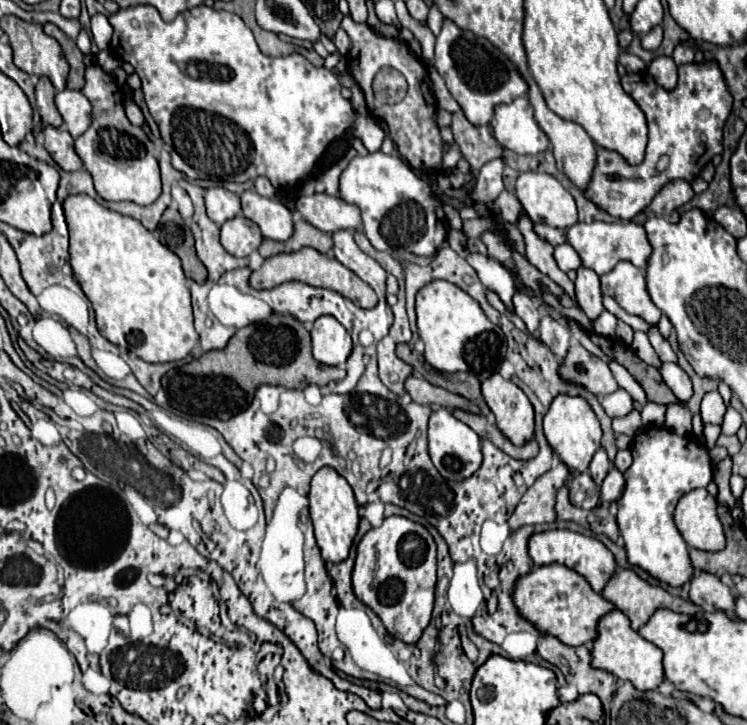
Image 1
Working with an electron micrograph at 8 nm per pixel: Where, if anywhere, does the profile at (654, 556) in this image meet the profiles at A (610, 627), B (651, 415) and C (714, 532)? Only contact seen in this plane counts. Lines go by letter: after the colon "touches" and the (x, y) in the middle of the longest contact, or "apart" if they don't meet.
A: apart
B: touches (653, 426)
C: touches (674, 510)

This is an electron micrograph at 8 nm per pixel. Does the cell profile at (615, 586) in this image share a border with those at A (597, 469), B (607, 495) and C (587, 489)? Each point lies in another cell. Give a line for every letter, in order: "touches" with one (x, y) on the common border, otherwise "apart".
A: apart
B: apart
C: apart

